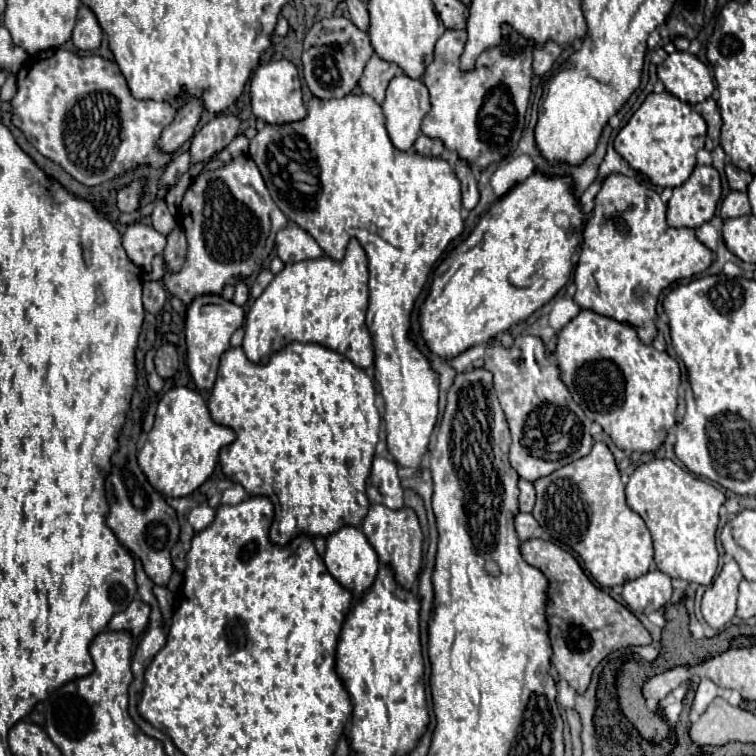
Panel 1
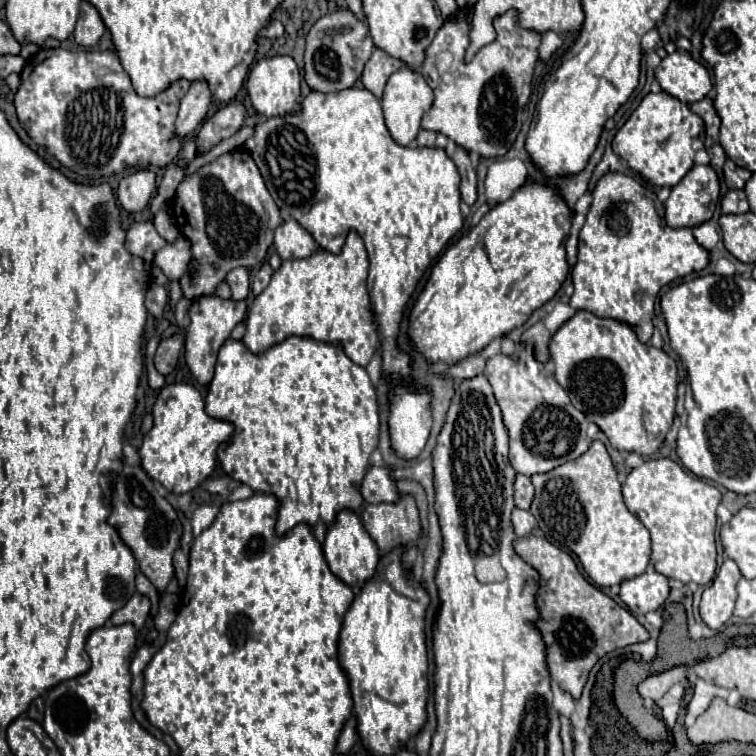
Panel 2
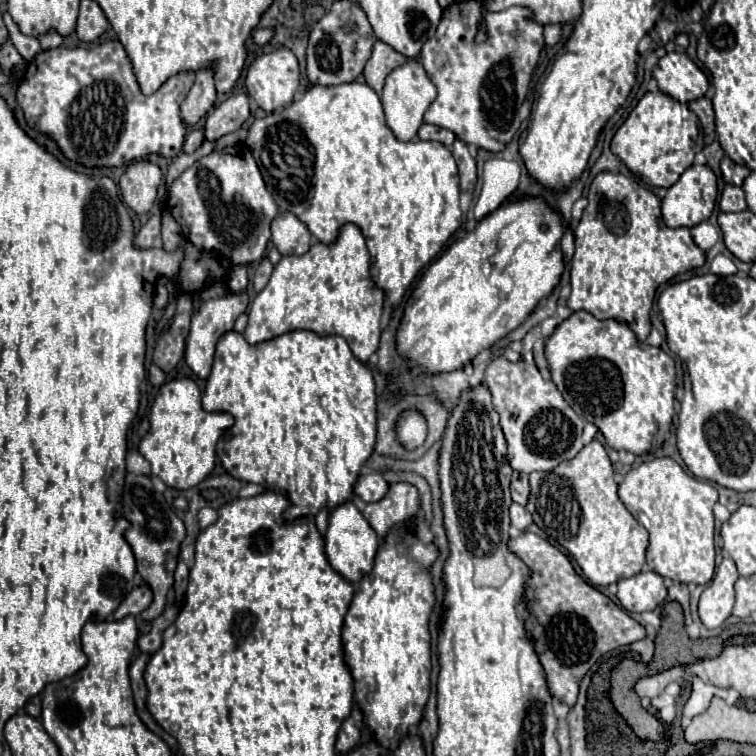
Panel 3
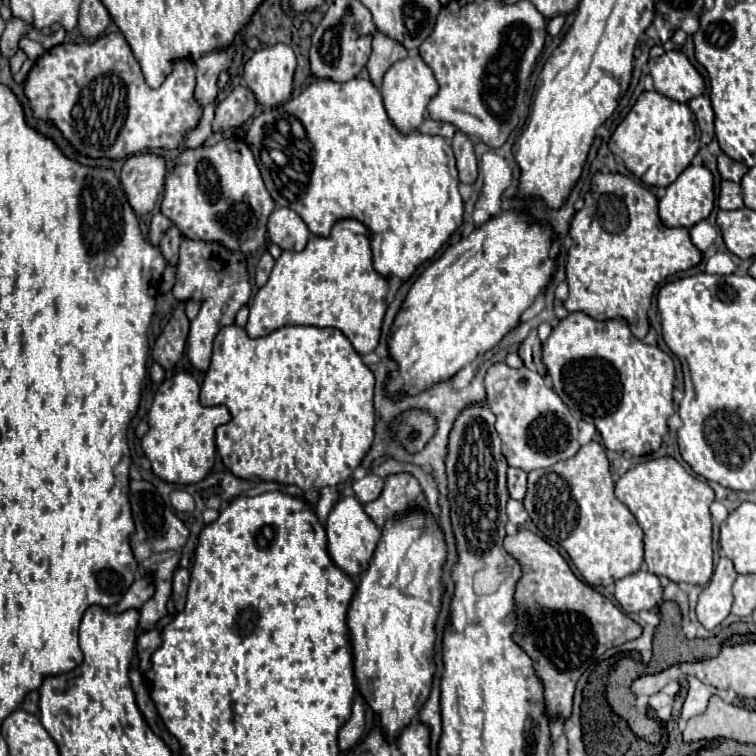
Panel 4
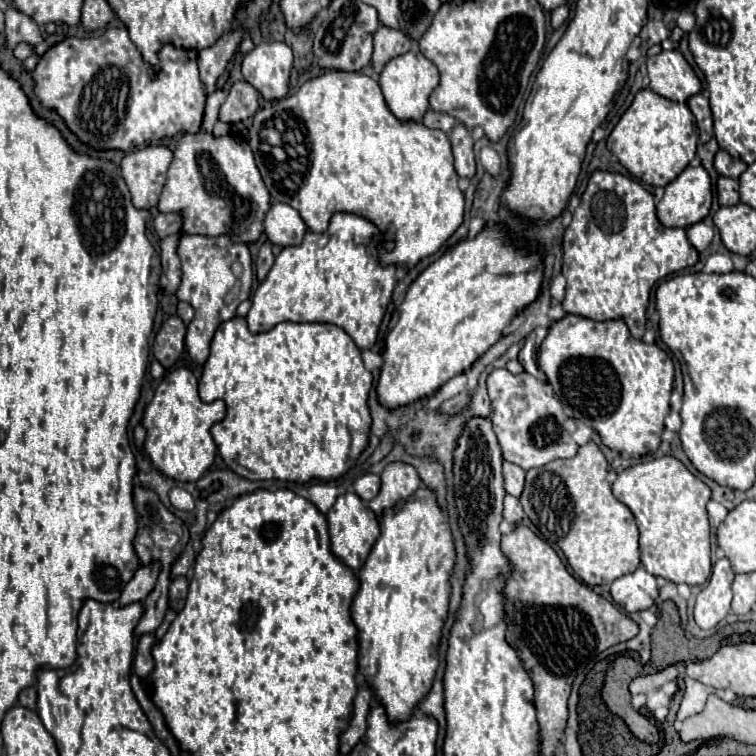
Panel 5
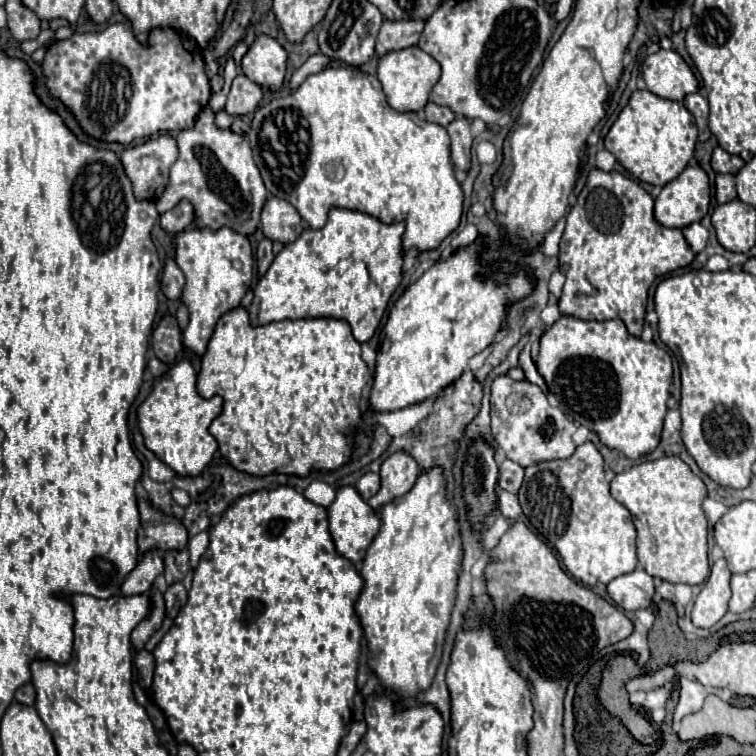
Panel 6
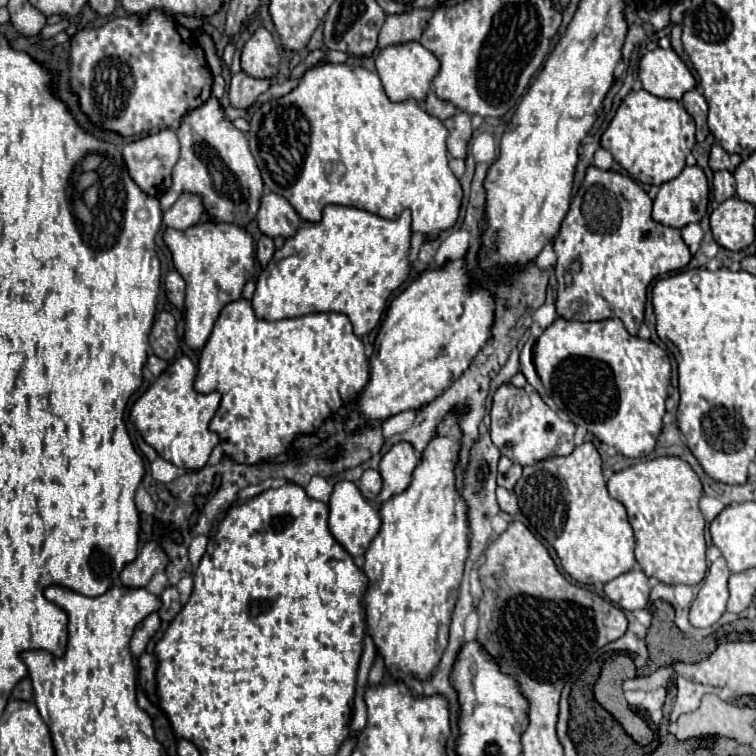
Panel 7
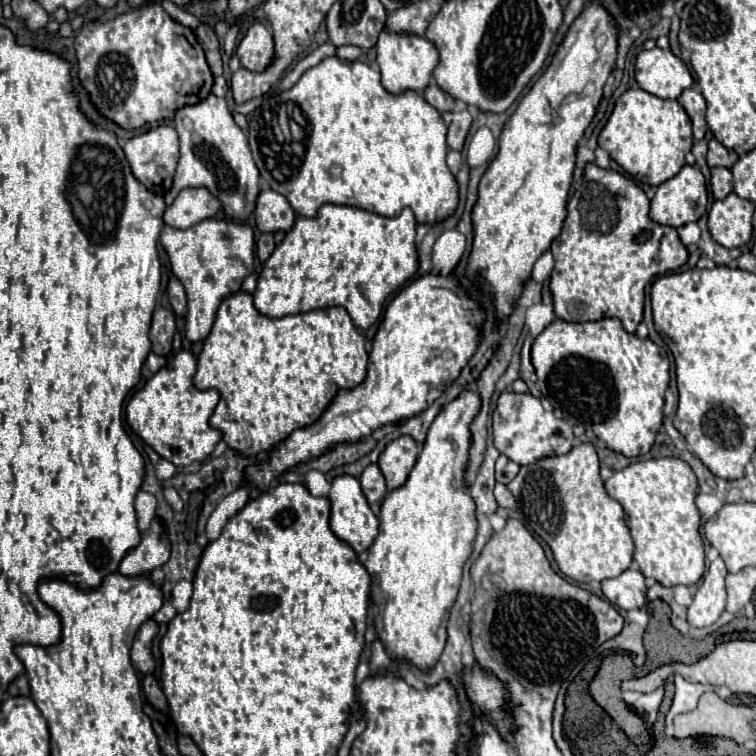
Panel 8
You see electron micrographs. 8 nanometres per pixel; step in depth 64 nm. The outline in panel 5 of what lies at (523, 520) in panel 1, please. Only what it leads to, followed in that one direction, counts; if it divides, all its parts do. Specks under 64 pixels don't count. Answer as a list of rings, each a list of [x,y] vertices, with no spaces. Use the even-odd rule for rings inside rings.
[[[506,494],[506,498],[504,498],[504,520],[512,522],[512,524],[520,524],[522,518],[524,518],[524,510],[522,510],[520,500]]]

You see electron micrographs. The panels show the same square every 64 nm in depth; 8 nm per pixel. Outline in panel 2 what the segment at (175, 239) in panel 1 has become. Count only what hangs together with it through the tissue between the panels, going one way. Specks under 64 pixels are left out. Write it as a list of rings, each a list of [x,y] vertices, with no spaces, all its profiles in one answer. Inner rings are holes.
[[[180,234],[172,244],[166,244],[162,250],[156,252],[156,264],[162,266],[164,274],[171,280],[180,280],[186,268],[188,268],[188,262],[190,262],[190,244],[188,244],[188,238],[184,234]],[[158,258],[162,258],[162,262],[158,262]],[[184,266],[184,268],[182,268]]]

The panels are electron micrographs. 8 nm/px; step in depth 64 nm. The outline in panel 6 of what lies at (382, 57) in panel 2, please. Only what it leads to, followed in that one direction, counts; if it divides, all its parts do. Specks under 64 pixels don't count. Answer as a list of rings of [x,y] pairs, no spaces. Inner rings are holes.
[[[384,20],[380,34],[376,38],[376,56],[382,58],[388,52],[404,50],[404,48],[418,44],[422,28],[424,28],[424,22],[414,22],[414,20],[390,22],[390,20]]]

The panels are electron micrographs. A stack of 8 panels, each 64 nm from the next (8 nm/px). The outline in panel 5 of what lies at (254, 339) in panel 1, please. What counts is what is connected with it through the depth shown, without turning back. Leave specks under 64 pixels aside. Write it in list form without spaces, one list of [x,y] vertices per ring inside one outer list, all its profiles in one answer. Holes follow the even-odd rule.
[[[334,214],[330,220],[330,226],[322,234],[308,232],[304,236],[304,242],[300,246],[288,246],[284,248],[272,270],[268,272],[268,278],[258,286],[252,298],[252,308],[246,316],[248,330],[252,334],[268,332],[278,322],[328,322],[340,326],[360,350],[370,350],[378,338],[381,322],[386,312],[386,306],[390,302],[394,284],[396,284],[396,268],[388,266],[382,268],[378,264],[378,252],[376,240],[380,238],[378,228],[356,216],[356,214]]]

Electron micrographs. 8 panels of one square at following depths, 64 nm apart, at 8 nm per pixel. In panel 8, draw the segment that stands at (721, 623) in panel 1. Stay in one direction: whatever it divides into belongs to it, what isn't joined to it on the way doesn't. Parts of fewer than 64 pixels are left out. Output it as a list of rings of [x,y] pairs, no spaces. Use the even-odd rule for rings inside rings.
[[[716,558],[708,566],[702,578],[702,584],[698,586],[698,592],[694,594],[694,600],[688,608],[690,626],[706,628],[706,626],[712,626],[720,618],[726,606],[726,586],[724,586],[726,574],[728,570],[722,558]]]

